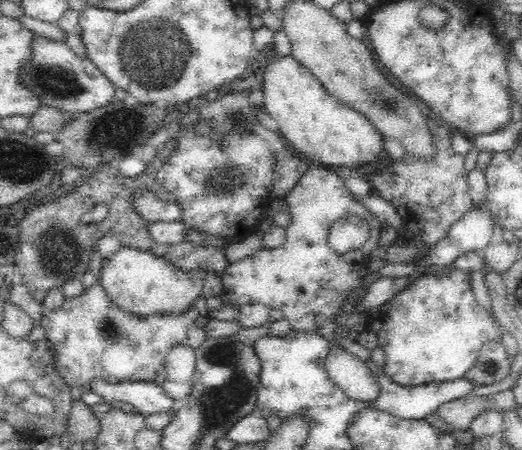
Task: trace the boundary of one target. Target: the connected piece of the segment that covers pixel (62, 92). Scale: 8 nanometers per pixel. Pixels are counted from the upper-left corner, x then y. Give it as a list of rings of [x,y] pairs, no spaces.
[[[38,35],[32,40],[32,59],[21,63],[17,73],[32,97],[39,98],[39,105],[74,115],[107,105],[116,90],[87,57],[74,53],[65,42]]]

